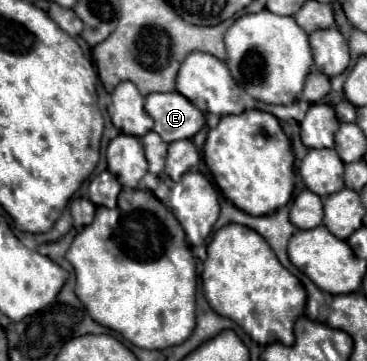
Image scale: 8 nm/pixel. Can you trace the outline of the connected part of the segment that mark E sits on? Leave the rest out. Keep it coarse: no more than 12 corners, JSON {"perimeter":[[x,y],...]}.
{"perimeter":[[177,91],[147,95],[153,131],[191,139],[205,113]]}

